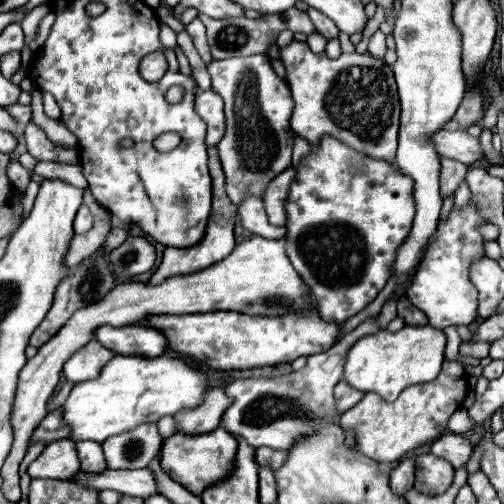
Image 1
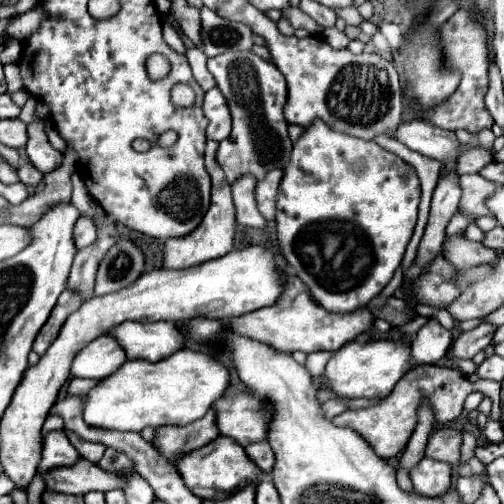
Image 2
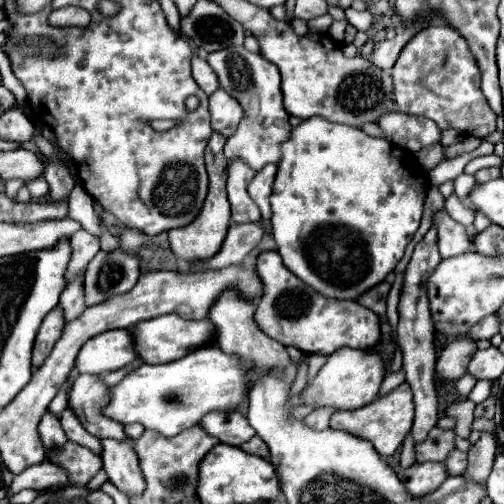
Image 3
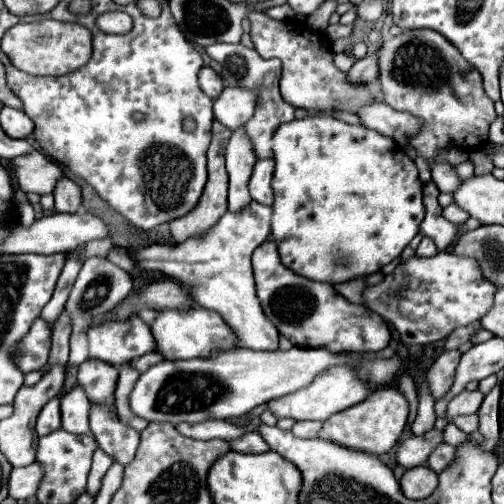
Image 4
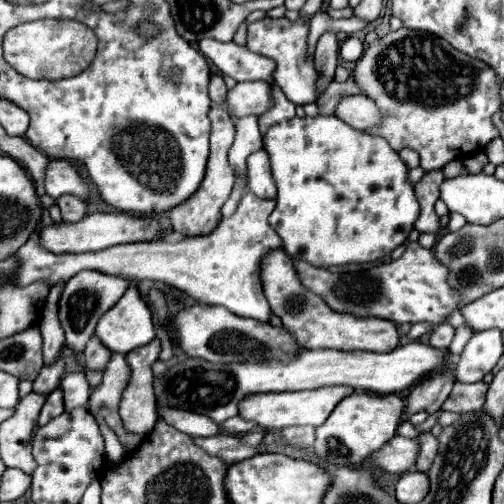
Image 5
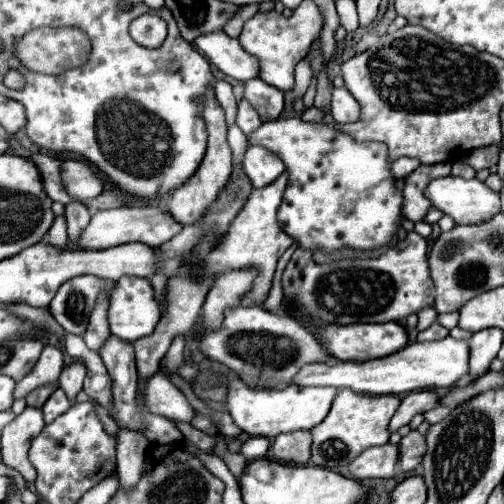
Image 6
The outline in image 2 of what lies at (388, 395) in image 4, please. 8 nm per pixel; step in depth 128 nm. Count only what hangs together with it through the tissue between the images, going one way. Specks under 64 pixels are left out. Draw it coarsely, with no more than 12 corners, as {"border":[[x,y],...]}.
{"border":[[446,366],[412,368],[388,398],[332,422],[380,458],[404,450],[426,396],[442,426],[482,392],[500,421],[501,383]]}

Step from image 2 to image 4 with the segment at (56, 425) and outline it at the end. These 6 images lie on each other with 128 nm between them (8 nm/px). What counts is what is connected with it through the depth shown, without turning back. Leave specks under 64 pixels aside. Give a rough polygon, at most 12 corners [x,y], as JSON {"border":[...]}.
{"border":[[110,260],[84,262],[66,302],[70,360],[88,358],[90,318],[114,310],[132,278]]}

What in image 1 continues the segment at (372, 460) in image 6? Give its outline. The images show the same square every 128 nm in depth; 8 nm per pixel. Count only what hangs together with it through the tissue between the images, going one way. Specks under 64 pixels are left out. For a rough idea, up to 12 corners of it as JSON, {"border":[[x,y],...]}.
{"border":[[444,432],[430,452],[454,468],[472,456],[472,444],[462,434]]}

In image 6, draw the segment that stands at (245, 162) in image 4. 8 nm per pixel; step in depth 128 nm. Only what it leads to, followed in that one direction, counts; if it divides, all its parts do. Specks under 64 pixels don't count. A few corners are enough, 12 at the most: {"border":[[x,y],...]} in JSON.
{"border":[[246,98],[238,104],[238,120],[246,136],[262,124]]}

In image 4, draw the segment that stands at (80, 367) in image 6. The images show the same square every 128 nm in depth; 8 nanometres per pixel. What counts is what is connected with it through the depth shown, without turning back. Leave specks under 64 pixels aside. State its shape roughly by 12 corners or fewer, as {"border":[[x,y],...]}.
{"border":[[80,384],[62,396],[62,428],[90,434],[88,396]]}

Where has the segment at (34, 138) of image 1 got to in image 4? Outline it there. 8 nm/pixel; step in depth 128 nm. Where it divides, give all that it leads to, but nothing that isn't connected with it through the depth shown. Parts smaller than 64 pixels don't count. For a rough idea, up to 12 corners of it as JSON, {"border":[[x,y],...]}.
{"border":[[70,178],[54,190],[56,212],[76,214],[80,188]]}

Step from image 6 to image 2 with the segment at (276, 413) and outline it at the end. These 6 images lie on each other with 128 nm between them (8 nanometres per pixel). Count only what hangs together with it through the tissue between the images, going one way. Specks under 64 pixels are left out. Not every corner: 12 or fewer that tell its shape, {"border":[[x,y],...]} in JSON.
{"border":[[392,340],[350,342],[324,378],[340,398],[386,398],[412,368]]}

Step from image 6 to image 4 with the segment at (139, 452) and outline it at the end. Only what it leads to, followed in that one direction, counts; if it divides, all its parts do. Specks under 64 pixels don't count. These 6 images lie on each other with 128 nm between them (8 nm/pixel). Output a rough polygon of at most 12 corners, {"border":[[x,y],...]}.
{"border":[[132,362],[120,366],[116,410],[124,424],[142,432],[148,422],[132,416],[128,406],[140,372]]}

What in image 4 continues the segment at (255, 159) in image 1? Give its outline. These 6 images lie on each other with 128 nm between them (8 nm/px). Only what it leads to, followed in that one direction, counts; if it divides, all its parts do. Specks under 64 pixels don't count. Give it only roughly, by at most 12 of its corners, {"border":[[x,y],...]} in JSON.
{"border":[[210,44],[230,86],[258,96],[246,132],[258,158],[272,134],[294,120],[278,90],[280,64],[242,44]]}

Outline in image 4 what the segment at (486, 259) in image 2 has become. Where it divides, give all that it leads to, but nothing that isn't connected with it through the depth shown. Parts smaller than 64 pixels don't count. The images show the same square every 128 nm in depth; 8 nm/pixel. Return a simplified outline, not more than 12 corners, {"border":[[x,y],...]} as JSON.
{"border":[[422,184],[426,216],[420,232],[448,250],[458,226],[442,216],[438,186]]}

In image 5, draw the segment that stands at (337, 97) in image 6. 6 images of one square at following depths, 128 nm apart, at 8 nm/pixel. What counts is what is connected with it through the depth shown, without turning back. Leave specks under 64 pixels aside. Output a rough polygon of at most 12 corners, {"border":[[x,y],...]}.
{"border":[[364,94],[344,96],[336,112],[356,130],[372,128],[382,114]]}

